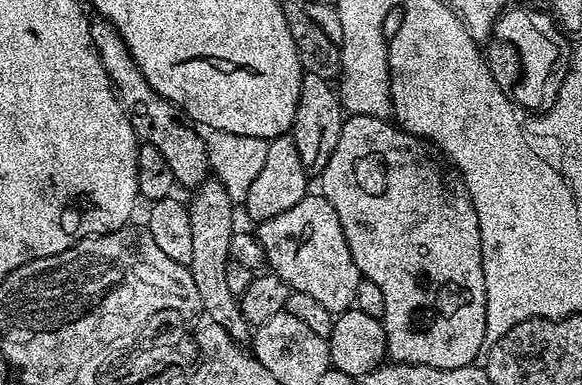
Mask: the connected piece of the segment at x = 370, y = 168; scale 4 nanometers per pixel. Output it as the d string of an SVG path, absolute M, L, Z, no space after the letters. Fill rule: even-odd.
M357 114L344 120L341 139L337 139L337 148L317 181L318 192L337 211L337 219L341 219L341 231L345 231L360 274L377 283L385 298L381 320L387 336L387 357L401 365L438 369L476 364L485 349L481 227L459 170L448 164L424 138L407 133L388 118Z

